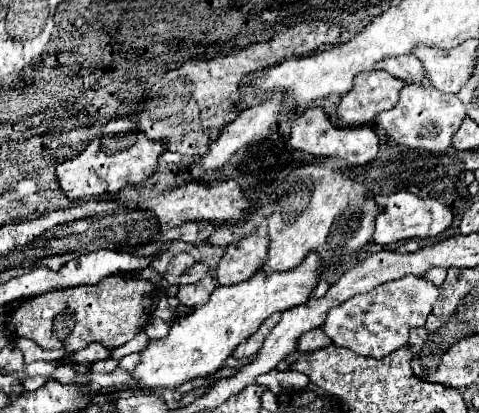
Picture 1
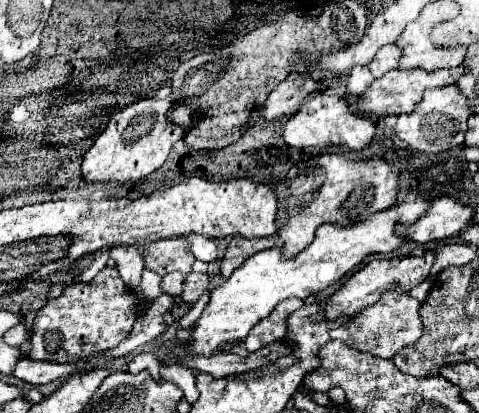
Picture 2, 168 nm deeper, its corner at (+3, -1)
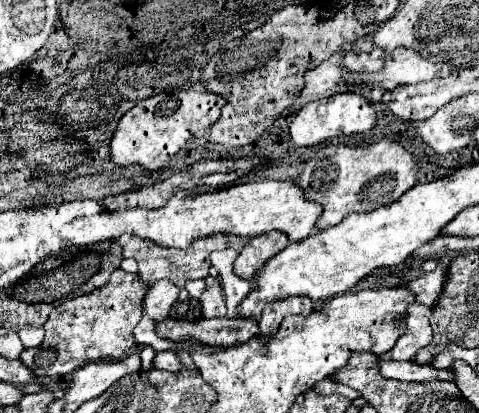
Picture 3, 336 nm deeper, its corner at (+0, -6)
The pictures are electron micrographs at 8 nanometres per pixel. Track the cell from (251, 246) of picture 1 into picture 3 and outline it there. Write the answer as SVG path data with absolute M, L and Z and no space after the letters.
M268 232L268 236L256 236L252 238L242 252L238 254L236 262L234 262L234 272L240 278L250 280L258 268L274 254L278 254L280 250L284 250L288 246L288 238L280 236L280 232Z

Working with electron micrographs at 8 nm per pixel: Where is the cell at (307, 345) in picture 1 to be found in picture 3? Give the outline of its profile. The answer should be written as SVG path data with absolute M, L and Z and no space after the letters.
M166 350L166 352L158 352L154 358L154 366L168 370L168 372L178 372L182 368L180 356L176 350Z

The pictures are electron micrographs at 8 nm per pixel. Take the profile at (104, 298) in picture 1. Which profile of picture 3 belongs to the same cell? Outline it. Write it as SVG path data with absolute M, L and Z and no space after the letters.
M114 270L108 284L92 290L90 294L84 294L84 296L76 296L76 298L70 298L70 300L64 300L60 306L56 306L46 324L44 324L44 330L46 330L46 338L40 346L36 348L30 348L30 350L24 350L20 354L20 360L32 368L32 372L36 372L36 376L50 376L50 378L60 378L60 376L66 376L78 368L82 368L84 364L88 362L96 362L96 360L120 360L124 358L126 354L132 352L132 348L136 346L136 340L134 340L134 326L140 322L140 304L144 300L144 294L146 294L146 284L140 280L140 276L136 274L126 274L124 270Z

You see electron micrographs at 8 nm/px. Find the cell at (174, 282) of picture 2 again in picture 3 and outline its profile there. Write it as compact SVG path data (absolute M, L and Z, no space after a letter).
M158 280L144 298L144 310L154 322L158 322L168 316L176 300L178 300L178 286L172 284L170 280Z

